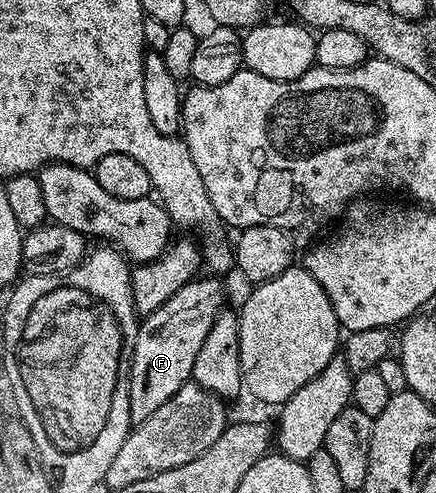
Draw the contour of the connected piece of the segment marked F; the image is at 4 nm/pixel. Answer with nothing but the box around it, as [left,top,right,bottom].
[129,278,224,425]

